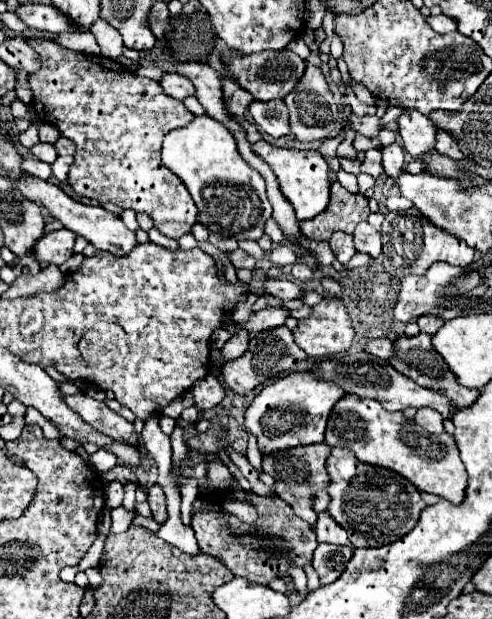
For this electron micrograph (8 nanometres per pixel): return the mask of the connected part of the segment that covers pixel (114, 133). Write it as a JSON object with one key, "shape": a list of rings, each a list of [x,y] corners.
{"shape":[[[29,39],[29,45],[39,53],[41,57],[41,69],[37,73],[31,73],[29,75],[29,85],[31,85],[31,91],[33,91],[33,109],[39,117],[39,121],[43,123],[51,123],[55,125],[63,137],[71,139],[75,143],[75,161],[71,163],[71,169],[69,169],[69,185],[73,187],[73,191],[79,195],[79,197],[87,197],[87,199],[93,199],[97,203],[115,203],[119,205],[121,209],[133,209],[133,211],[143,211],[147,213],[153,223],[155,223],[155,229],[159,233],[163,233],[165,237],[171,237],[171,239],[179,239],[183,237],[185,233],[191,231],[191,227],[195,225],[197,221],[197,207],[191,199],[191,195],[185,191],[185,185],[179,183],[179,179],[175,179],[175,175],[161,163],[161,143],[163,143],[163,137],[171,131],[171,129],[177,129],[177,127],[185,127],[191,119],[193,119],[193,113],[185,109],[185,105],[177,99],[169,99],[163,91],[161,91],[161,85],[153,79],[147,79],[147,77],[141,77],[141,75],[135,75],[131,71],[127,71],[121,63],[113,61],[113,59],[107,59],[107,57],[101,57],[101,55],[85,55],[85,53],[77,53],[77,51],[69,51],[53,41],[47,41],[47,39]]]}

